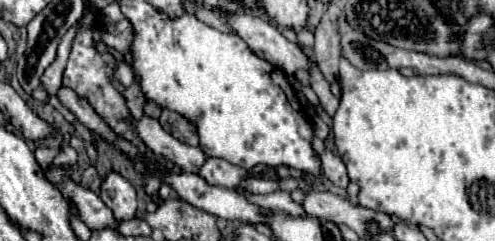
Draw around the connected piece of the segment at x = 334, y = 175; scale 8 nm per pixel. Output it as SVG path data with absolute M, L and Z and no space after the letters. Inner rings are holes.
M325 150L321 154L321 164L323 164L323 174L335 184L335 186L341 186L341 188L347 188L349 184L349 176L347 176L347 168L343 164L343 160L333 154L331 150Z

